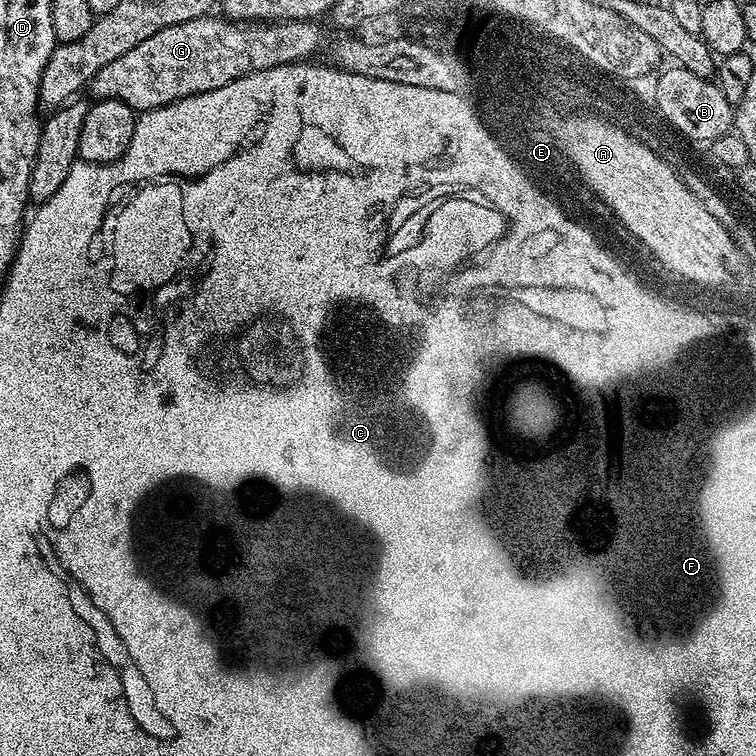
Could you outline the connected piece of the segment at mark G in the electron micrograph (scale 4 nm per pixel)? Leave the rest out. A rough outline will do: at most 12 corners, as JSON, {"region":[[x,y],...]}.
{"region":[[315,19],[166,26],[102,66],[137,114],[307,61]]}

